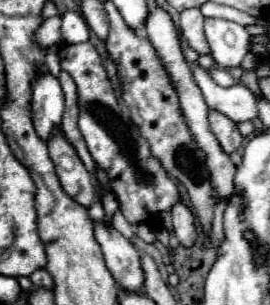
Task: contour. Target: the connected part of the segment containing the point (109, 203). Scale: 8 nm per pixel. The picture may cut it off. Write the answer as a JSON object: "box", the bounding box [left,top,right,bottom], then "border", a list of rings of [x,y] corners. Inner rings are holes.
{"box":[102,191,118,223],"border":[[[112,191],[104,193],[104,197],[102,197],[102,205],[104,205],[104,211],[106,211],[104,221],[106,221],[106,223],[110,223],[112,213],[118,209],[118,201],[116,201],[116,197],[114,197],[114,193],[112,193]]]}

